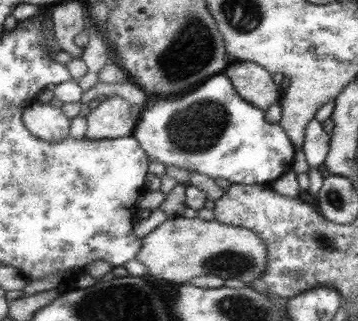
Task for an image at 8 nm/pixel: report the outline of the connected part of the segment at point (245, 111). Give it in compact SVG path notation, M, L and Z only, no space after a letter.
M215 75L207 85L199 85L195 93L150 100L142 111L138 125L134 125L132 136L139 138L139 145L151 158L151 174L159 178L166 175L167 167L177 167L188 172L195 171L211 179L227 179L233 184L271 185L283 173L293 169L295 149L283 126L267 119L265 111L249 102L231 85L227 75Z

